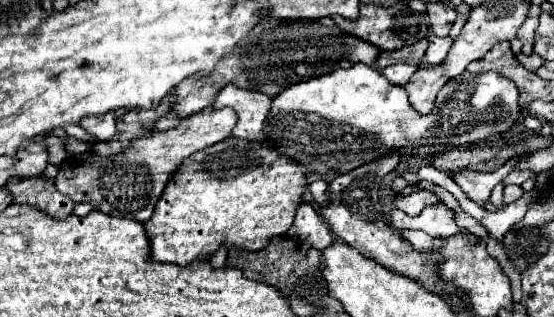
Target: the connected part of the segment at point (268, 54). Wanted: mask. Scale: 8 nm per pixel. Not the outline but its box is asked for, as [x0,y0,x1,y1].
[171,16,379,118]

